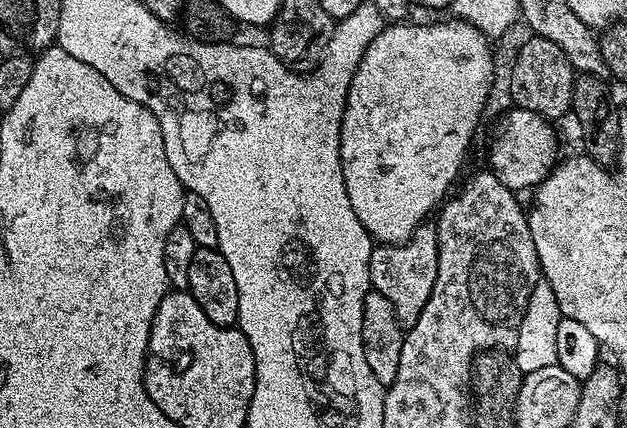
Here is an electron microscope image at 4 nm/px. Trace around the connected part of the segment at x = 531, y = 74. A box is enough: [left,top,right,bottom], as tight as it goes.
[509,36,574,120]

